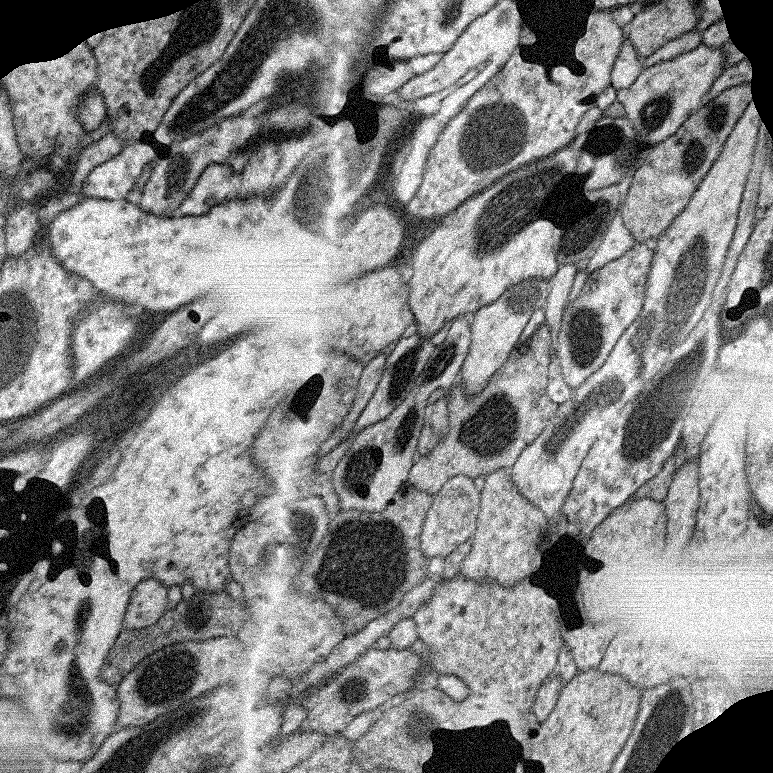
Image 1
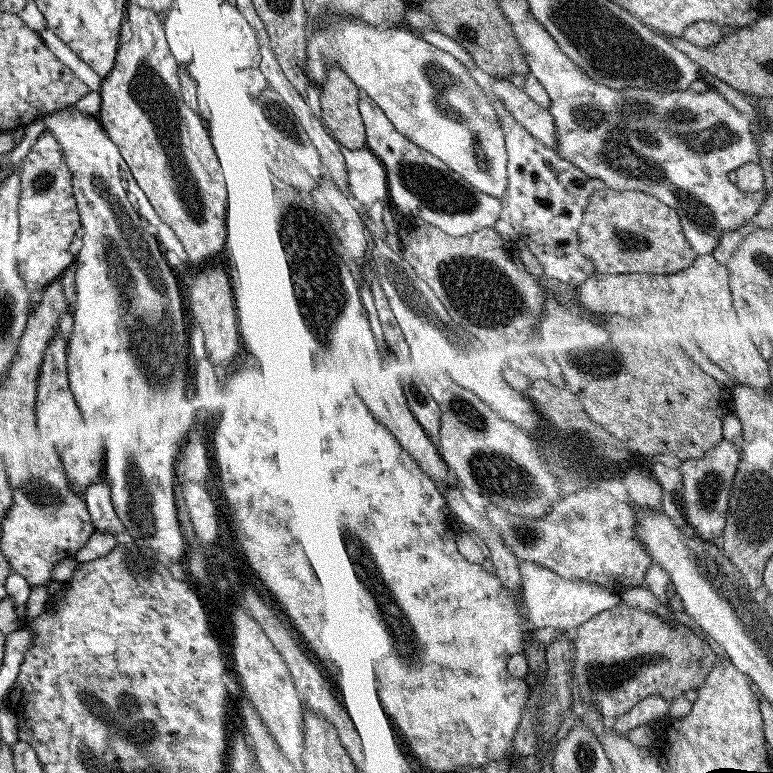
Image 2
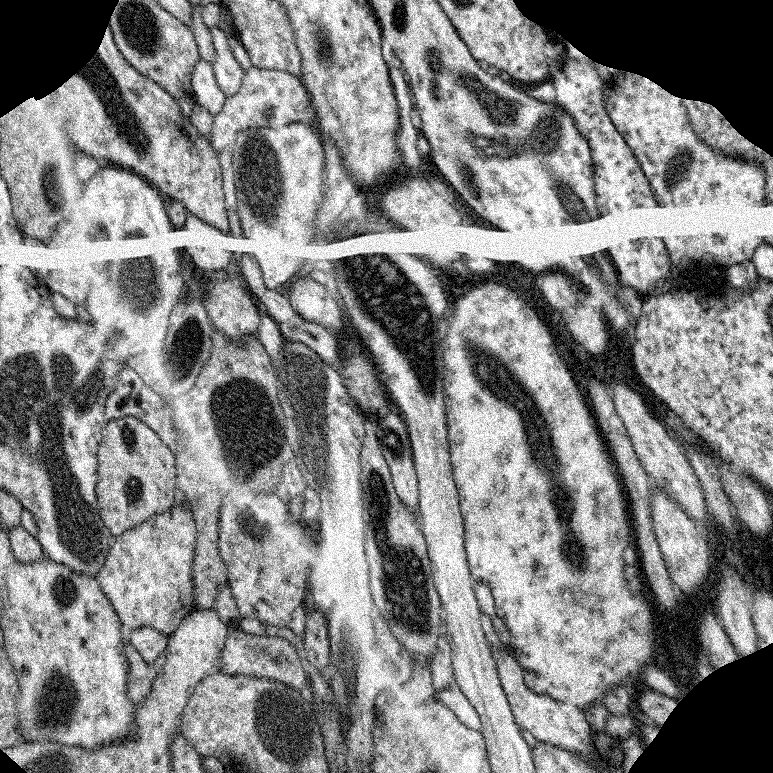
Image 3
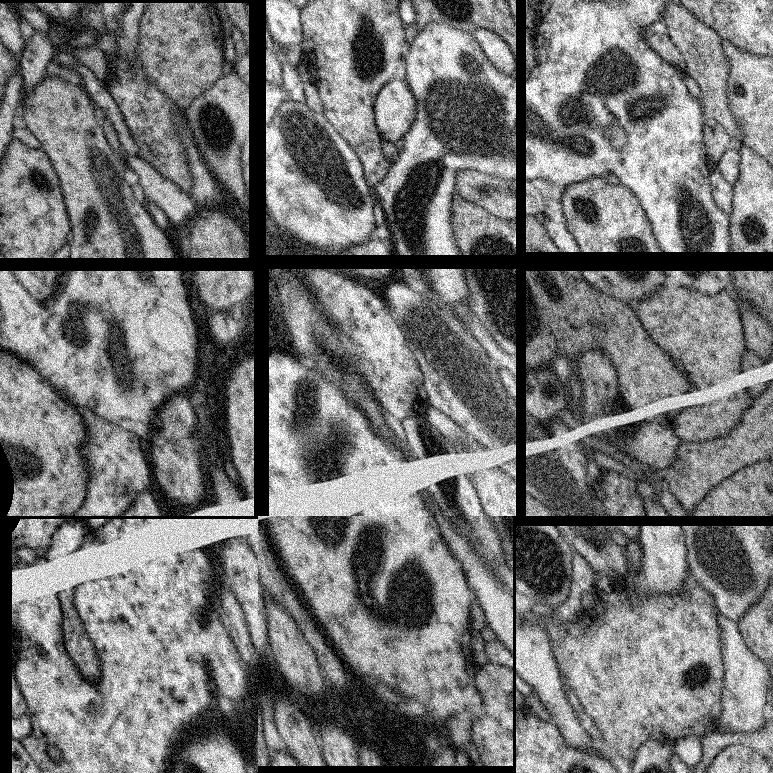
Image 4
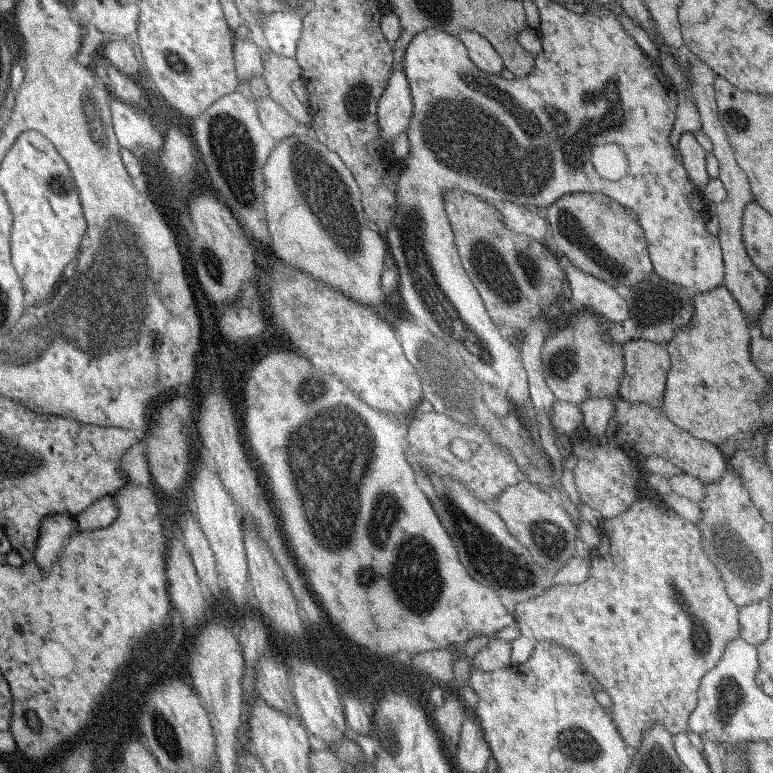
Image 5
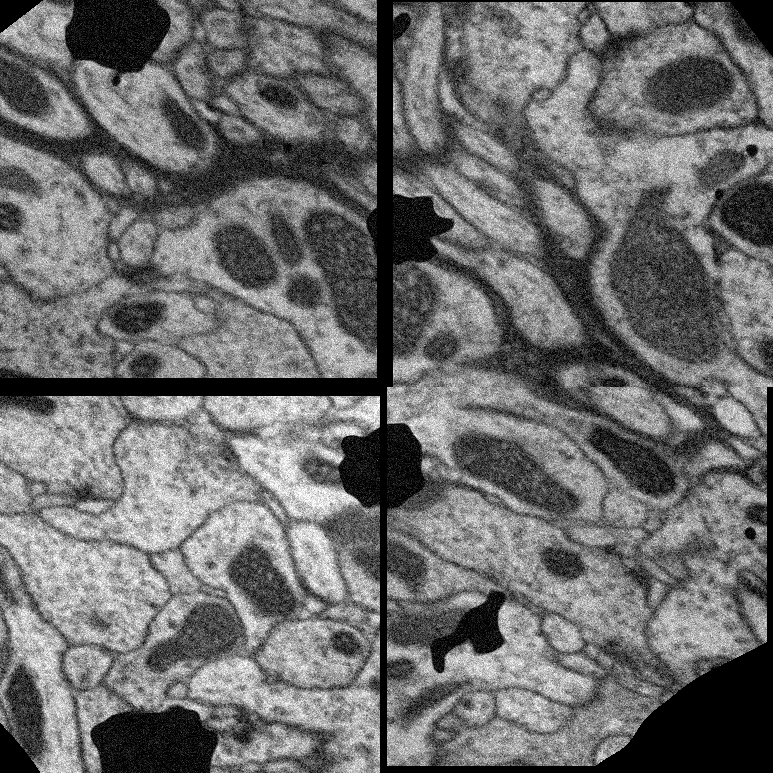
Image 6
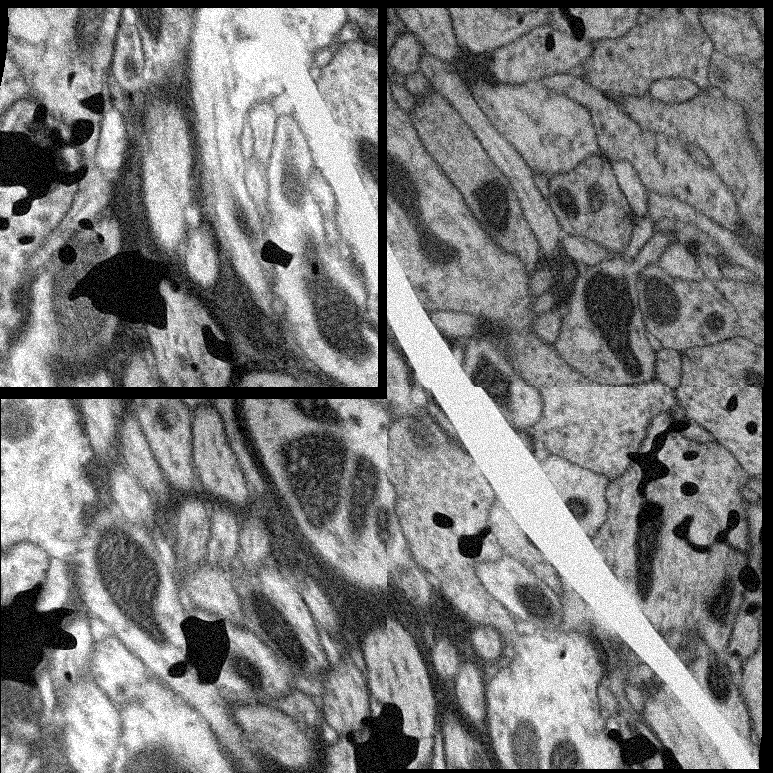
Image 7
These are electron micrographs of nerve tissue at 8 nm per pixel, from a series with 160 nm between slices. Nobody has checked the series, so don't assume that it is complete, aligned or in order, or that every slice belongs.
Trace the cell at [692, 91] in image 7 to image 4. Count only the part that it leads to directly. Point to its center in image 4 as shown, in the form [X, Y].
[594, 70]

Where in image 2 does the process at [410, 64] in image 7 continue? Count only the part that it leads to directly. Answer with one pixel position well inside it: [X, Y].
[366, 176]

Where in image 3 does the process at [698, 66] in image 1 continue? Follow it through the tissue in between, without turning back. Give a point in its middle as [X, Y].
[228, 75]

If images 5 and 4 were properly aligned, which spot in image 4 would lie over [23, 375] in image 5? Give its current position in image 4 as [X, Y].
[14, 371]

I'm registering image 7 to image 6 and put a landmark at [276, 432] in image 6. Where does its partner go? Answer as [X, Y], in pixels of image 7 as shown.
[501, 400]

